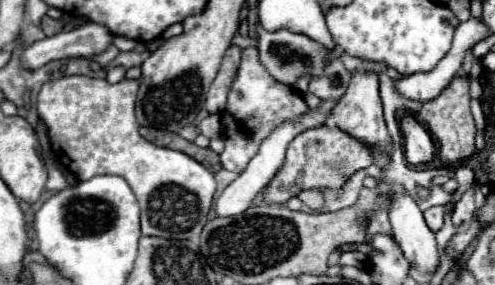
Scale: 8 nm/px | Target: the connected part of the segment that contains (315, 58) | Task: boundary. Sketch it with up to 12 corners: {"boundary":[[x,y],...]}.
{"boundary":[[289,29],[265,31],[257,51],[269,75],[293,87],[319,79],[331,51]]}

